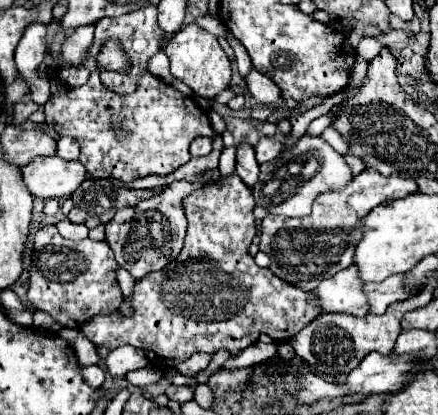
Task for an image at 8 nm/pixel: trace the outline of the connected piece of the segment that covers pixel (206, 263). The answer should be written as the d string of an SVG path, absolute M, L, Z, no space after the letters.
M237 175L219 177L217 183L207 183L193 191L185 199L189 229L177 263L135 283L135 315L131 319L121 317L119 311L97 315L81 325L81 331L95 345L109 351L123 345L149 351L153 353L147 355L149 365L163 371L167 371L167 361L177 365L197 351L213 355L219 349L227 349L237 357L261 333L267 333L273 343L291 341L323 309L317 307L313 293L293 287L253 261L247 251L257 233L253 207L251 189Z

